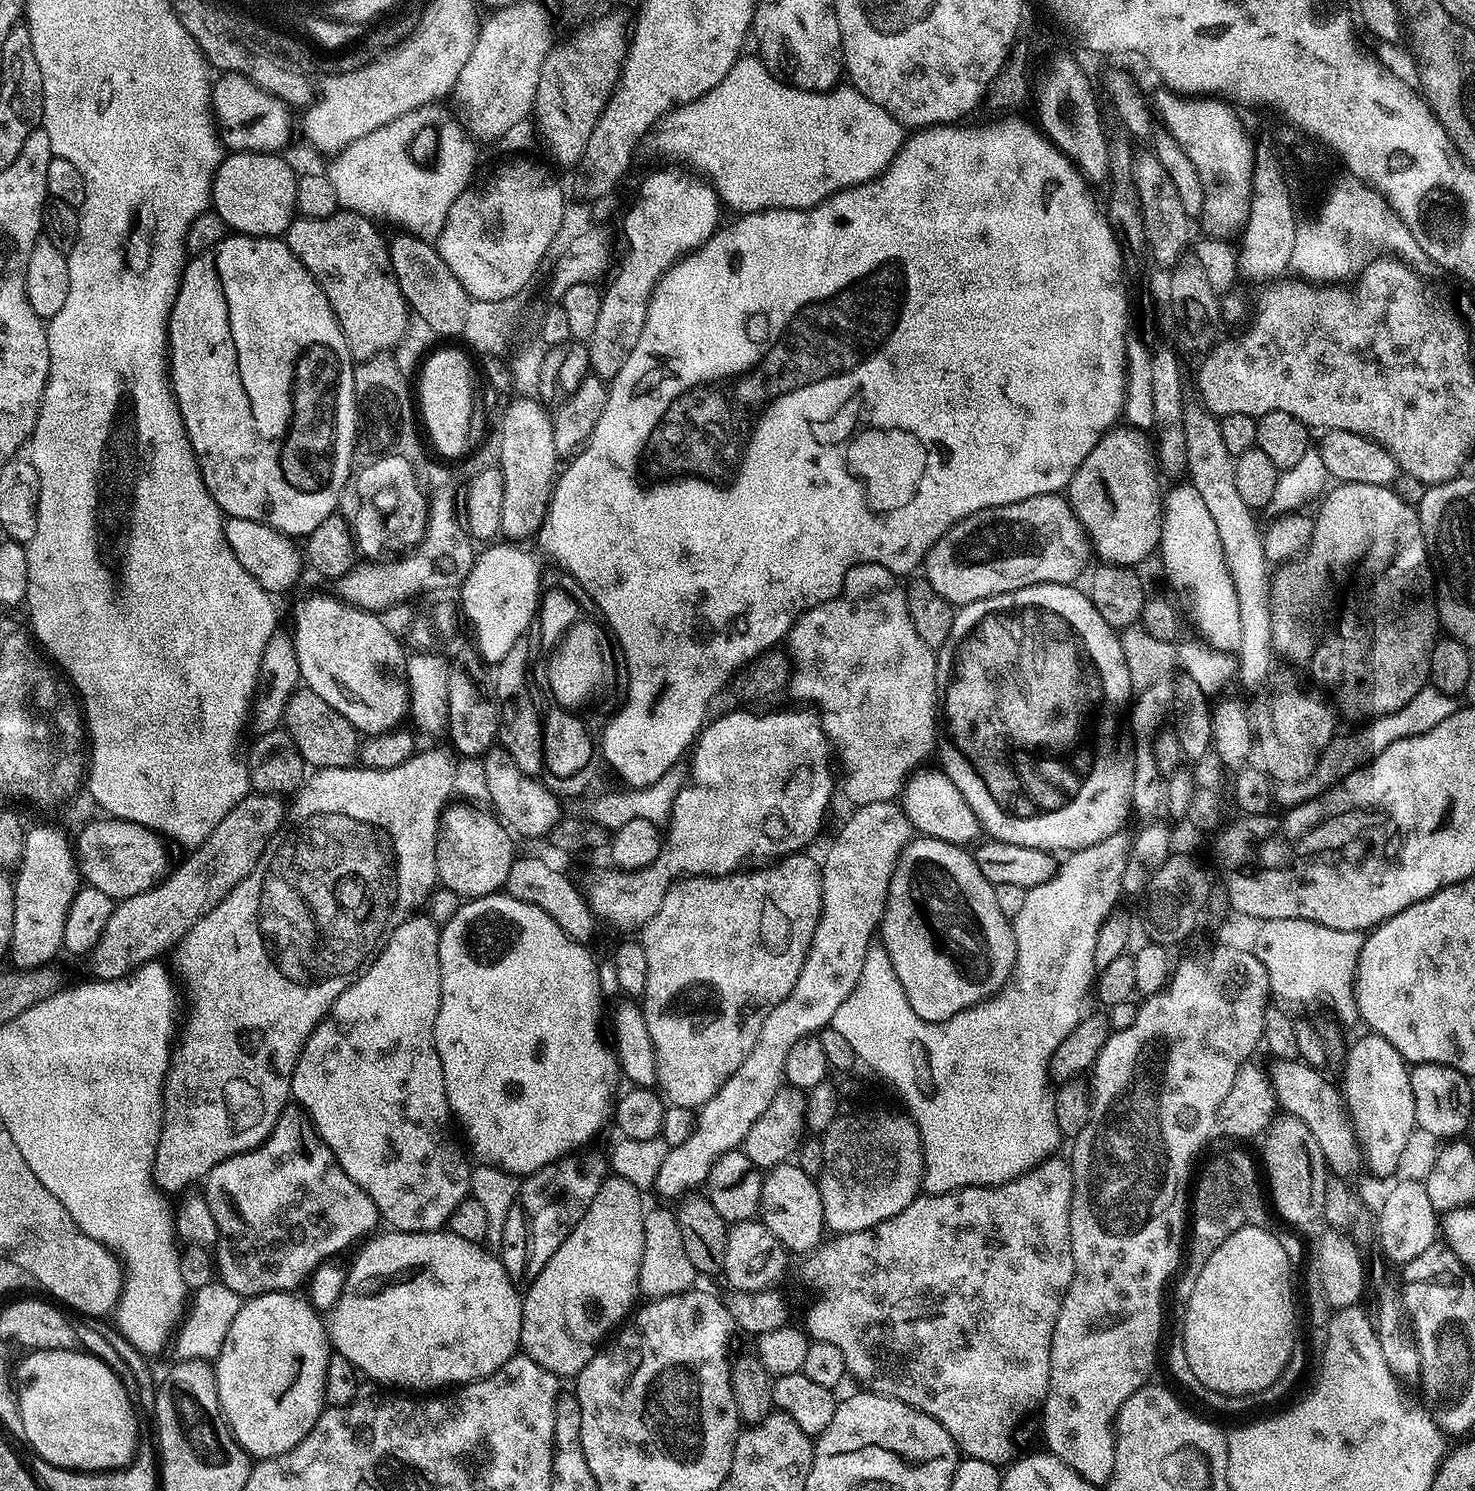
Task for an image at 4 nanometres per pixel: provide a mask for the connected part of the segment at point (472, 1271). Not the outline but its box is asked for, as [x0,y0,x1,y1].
[326,1230,522,1394]

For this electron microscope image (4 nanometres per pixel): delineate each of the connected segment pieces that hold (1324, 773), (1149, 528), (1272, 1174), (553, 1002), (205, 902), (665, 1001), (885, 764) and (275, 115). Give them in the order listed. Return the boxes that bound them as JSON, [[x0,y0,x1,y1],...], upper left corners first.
[[1275,686,1457,810],[1066,426,1162,566],[1262,1114,1330,1229],[434,894,618,1178],[86,791,286,980],[638,854,822,1110],[786,564,938,806],[210,72,292,153]]

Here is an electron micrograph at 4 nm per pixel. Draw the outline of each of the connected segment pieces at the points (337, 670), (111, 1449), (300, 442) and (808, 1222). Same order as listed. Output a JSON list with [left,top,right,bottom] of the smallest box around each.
[[290,595,408,734],[14,1348,138,1472],[168,234,357,538],[759,1162,826,1253]]

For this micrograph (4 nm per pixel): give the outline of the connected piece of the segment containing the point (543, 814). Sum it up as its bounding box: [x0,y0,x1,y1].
[482,746,561,837]

